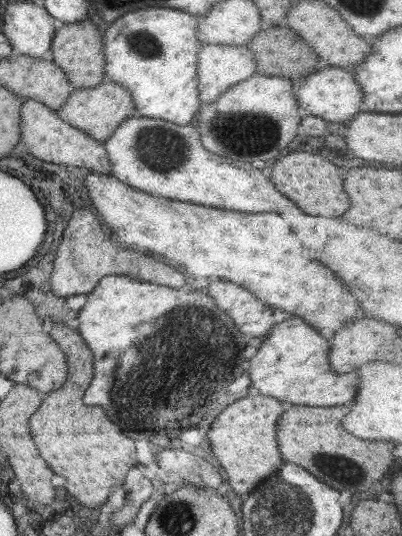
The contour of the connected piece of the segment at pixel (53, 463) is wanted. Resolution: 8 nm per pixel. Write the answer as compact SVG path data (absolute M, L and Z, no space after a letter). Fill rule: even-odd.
M53 324L49 332L51 340L61 348L61 352L67 356L67 380L65 384L55 390L47 393L47 398L43 400L37 408L37 412L29 418L29 434L41 454L41 458L47 462L47 466L61 478L65 478L65 490L81 504L87 508L95 508L103 504L111 492L113 486L119 486L131 466L135 466L135 448L129 438L125 438L115 424L111 424L105 416L105 412L97 406L83 406L81 398L85 393L85 388L89 386L93 375L92 352L86 345L86 342L79 334L77 329L65 328L63 324Z

